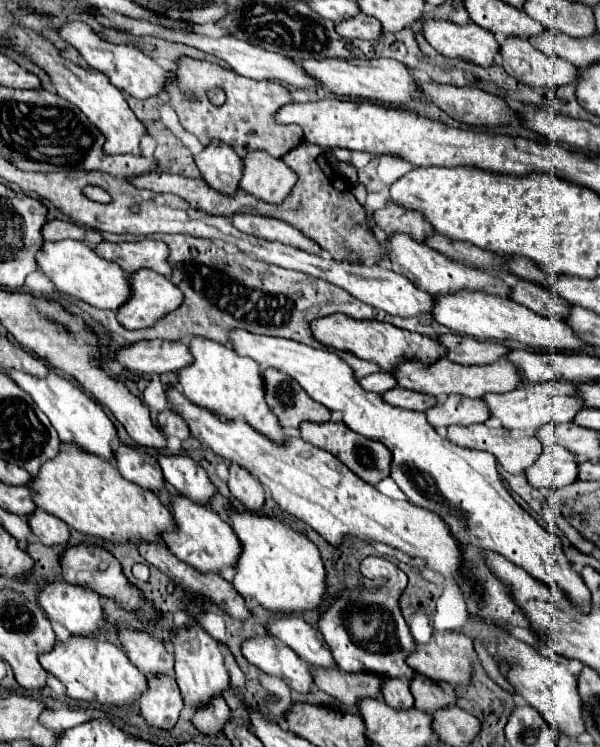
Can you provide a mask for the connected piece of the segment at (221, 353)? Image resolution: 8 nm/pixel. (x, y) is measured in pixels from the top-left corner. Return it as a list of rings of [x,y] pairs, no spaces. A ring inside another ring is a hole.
[[[193,337],[189,341],[189,349],[195,361],[191,363],[191,367],[185,367],[179,371],[179,385],[183,395],[191,403],[215,413],[219,419],[225,419],[225,421],[243,419],[255,431],[265,435],[269,441],[275,441],[277,445],[285,445],[287,435],[283,433],[283,427],[279,425],[277,417],[271,413],[265,401],[265,387],[263,387],[263,375],[259,371],[259,365],[203,337]]]

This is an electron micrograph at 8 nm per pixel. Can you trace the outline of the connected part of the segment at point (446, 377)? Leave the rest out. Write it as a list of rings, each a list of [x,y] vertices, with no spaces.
[[[439,359],[433,365],[421,365],[421,363],[401,363],[397,367],[397,375],[399,377],[399,387],[411,389],[411,391],[419,391],[419,393],[427,393],[427,395],[435,395],[435,397],[445,397],[451,393],[463,395],[463,397],[483,397],[487,393],[507,393],[517,389],[517,385],[521,383],[521,375],[517,373],[517,367],[507,361],[507,359],[499,359],[491,365],[459,365],[453,363],[449,359]]]

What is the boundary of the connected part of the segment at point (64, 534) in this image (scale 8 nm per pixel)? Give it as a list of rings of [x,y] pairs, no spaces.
[[[35,509],[35,513],[27,517],[27,523],[31,525],[31,531],[37,535],[37,539],[45,545],[63,545],[69,541],[69,527],[59,521],[59,517],[43,513],[43,509]]]

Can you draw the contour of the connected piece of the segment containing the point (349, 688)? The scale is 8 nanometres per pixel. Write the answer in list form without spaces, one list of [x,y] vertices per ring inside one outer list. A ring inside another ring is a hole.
[[[311,667],[309,673],[321,691],[349,707],[355,707],[359,697],[379,697],[379,675],[375,673],[349,673],[337,667]]]

